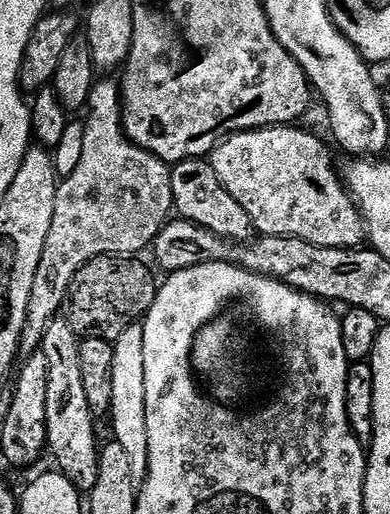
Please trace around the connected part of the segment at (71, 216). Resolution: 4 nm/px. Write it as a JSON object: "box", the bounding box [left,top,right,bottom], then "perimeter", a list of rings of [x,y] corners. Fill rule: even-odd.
{"box":[20,81,174,355],"perimeter":[[[95,81],[90,104],[84,114],[82,131],[84,152],[80,155],[80,164],[76,172],[72,172],[72,176],[59,181],[52,208],[52,228],[48,228],[48,240],[44,240],[40,268],[36,268],[36,280],[32,280],[32,296],[28,296],[28,314],[24,320],[20,343],[23,355],[35,354],[39,350],[44,340],[44,332],[48,332],[48,324],[52,324],[55,318],[59,317],[66,304],[68,288],[76,272],[80,272],[84,264],[105,254],[141,255],[141,250],[145,246],[147,249],[153,243],[174,210],[171,167],[156,156],[152,156],[152,152],[140,148],[126,135],[126,129],[122,126],[122,92],[117,81]]]}

